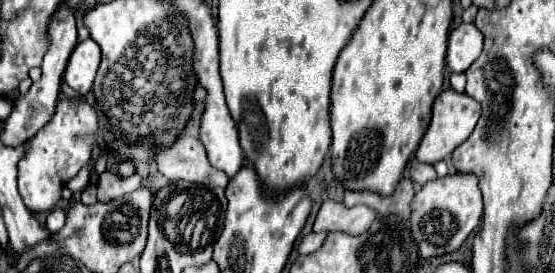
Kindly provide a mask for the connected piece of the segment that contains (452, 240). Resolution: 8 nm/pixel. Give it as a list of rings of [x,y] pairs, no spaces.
[[[455,173],[429,181],[415,193],[411,203],[411,233],[421,257],[437,257],[457,251],[483,217],[479,179],[471,173]]]

